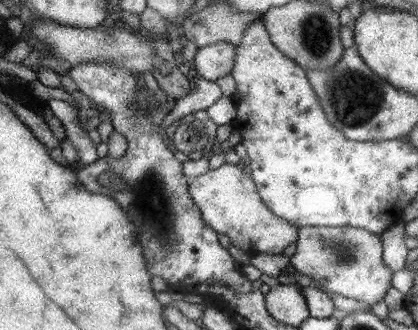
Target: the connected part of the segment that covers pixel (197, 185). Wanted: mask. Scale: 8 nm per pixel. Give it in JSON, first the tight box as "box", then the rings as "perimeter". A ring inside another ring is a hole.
{"box":[189,162,299,255],"perimeter":[[[223,162],[216,166],[215,169],[209,169],[206,173],[199,175],[196,179],[189,182],[189,194],[194,200],[196,207],[200,209],[204,224],[214,230],[219,236],[225,235],[228,237],[234,247],[238,247],[238,249],[242,249],[246,253],[280,255],[288,245],[298,239],[299,229],[292,223],[284,221],[285,219],[274,215],[268,209],[268,206],[265,205],[257,192],[257,185],[254,180],[236,164]]]}

